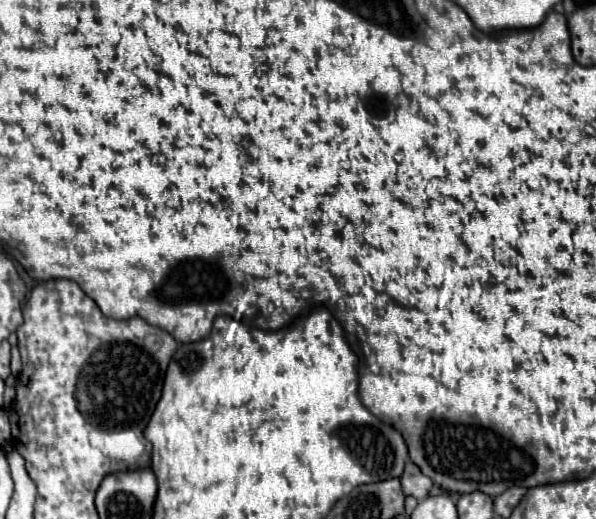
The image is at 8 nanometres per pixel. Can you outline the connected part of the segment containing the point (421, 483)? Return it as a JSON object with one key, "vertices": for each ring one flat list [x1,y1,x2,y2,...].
{"vertices":[[407,463,405,473,401,477,401,485,405,495,413,495,417,501,421,501,427,497,429,489,433,487,433,481,423,473,419,473,419,467,415,463]]}

